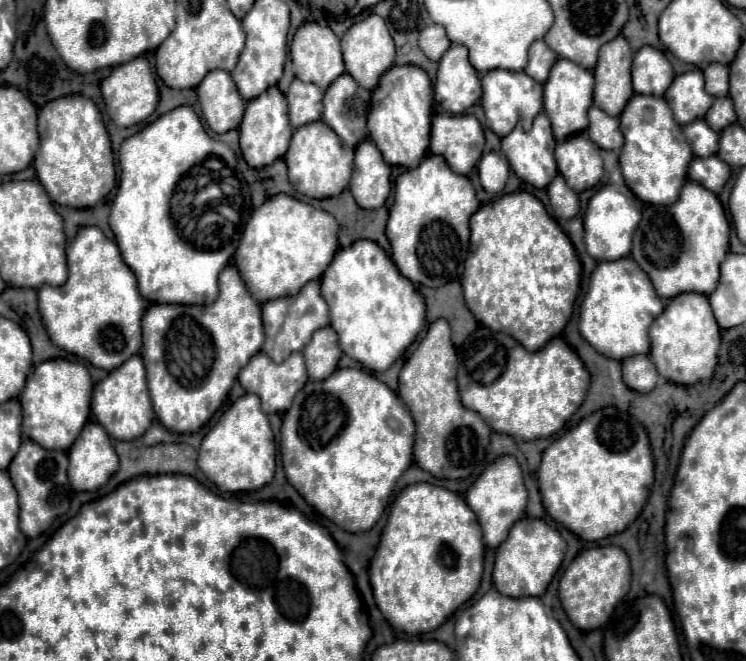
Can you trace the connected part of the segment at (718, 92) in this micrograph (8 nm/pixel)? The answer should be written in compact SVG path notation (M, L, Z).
M711 63L703 69L705 73L705 91L713 97L721 97L729 93L729 67L721 63Z

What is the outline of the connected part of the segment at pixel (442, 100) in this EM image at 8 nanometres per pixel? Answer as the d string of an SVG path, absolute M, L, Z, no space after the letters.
M451 45L441 57L435 83L435 101L449 113L463 113L481 99L481 81L469 63L463 45Z

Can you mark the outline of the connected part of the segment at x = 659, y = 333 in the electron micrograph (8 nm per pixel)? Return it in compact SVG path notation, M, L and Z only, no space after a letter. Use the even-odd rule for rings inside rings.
M701 293L677 295L665 307L665 311L653 321L649 337L651 337L649 355L655 361L661 377L679 385L695 385L699 381L707 381L713 377L713 371L717 367L721 333L705 295Z

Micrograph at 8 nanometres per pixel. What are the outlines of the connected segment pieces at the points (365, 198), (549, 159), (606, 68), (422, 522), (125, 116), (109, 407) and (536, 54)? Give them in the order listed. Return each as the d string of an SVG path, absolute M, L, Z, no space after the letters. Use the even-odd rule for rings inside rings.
M365 139L355 149L355 169L349 191L363 209L383 207L391 193L391 167L383 161L371 139Z
M539 113L537 119L533 121L531 131L515 129L507 137L501 139L501 153L507 157L507 161L511 163L513 171L515 171L515 175L521 181L525 181L525 183L529 183L537 189L545 189L551 183L551 179L557 175L557 165L555 165L555 157L553 157L555 145L557 145L557 141L553 139L549 117L545 113Z
M623 35L605 43L595 67L593 103L609 115L621 115L633 95L631 87L631 47Z
M415 483L397 495L369 569L377 607L397 631L419 635L441 627L479 589L485 545L475 521L465 499L445 487Z
M137 57L123 65L113 67L111 75L101 81L101 93L107 105L107 113L117 127L131 127L135 123L145 121L155 111L159 101L159 89L151 73L149 61L145 57Z
M139 355L127 359L121 367L113 369L103 381L95 385L91 413L95 421L101 423L105 431L119 441L131 441L135 437L141 437L149 429L149 425L153 423L153 405L145 379L145 365Z
M535 41L529 47L529 65L525 67L525 73L533 79L537 79L539 83L545 83L549 77L551 67L557 61L557 53L551 51L545 41Z

